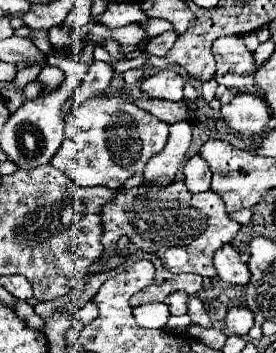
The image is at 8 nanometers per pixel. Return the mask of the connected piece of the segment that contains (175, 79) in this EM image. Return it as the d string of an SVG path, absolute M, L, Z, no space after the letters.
M160 70L148 78L142 78L140 82L140 90L150 98L164 98L172 102L182 100L182 88L184 88L182 76L172 70Z

